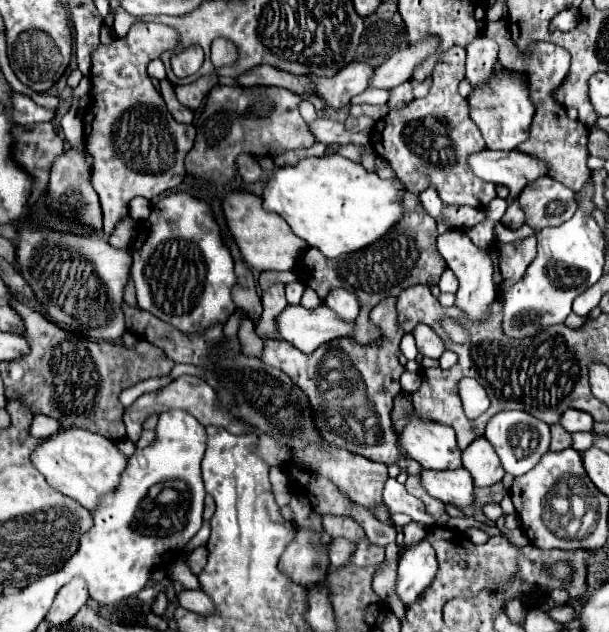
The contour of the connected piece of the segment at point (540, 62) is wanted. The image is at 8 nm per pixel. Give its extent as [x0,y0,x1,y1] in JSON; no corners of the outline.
[516,41,590,191]

